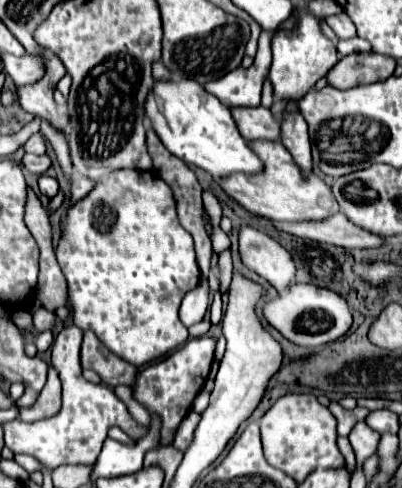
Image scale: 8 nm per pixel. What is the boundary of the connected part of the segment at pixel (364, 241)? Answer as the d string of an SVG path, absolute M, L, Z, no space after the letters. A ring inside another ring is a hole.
M343 213L331 215L329 219L323 221L311 221L311 223L277 223L267 219L275 229L285 231L289 235L295 237L303 237L303 239L311 239L311 241L319 241L319 243L331 243L337 247L377 247L381 243L385 243L385 239L369 233L369 231L361 231L361 227L355 227Z

